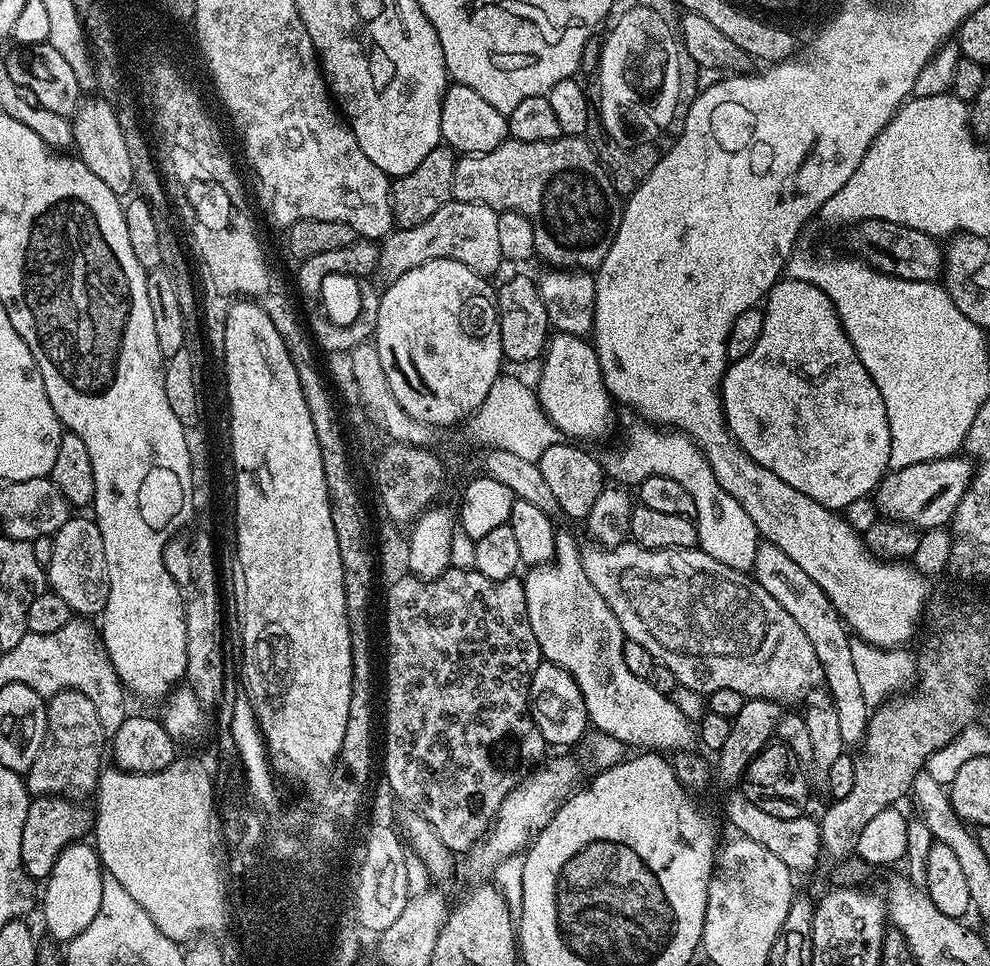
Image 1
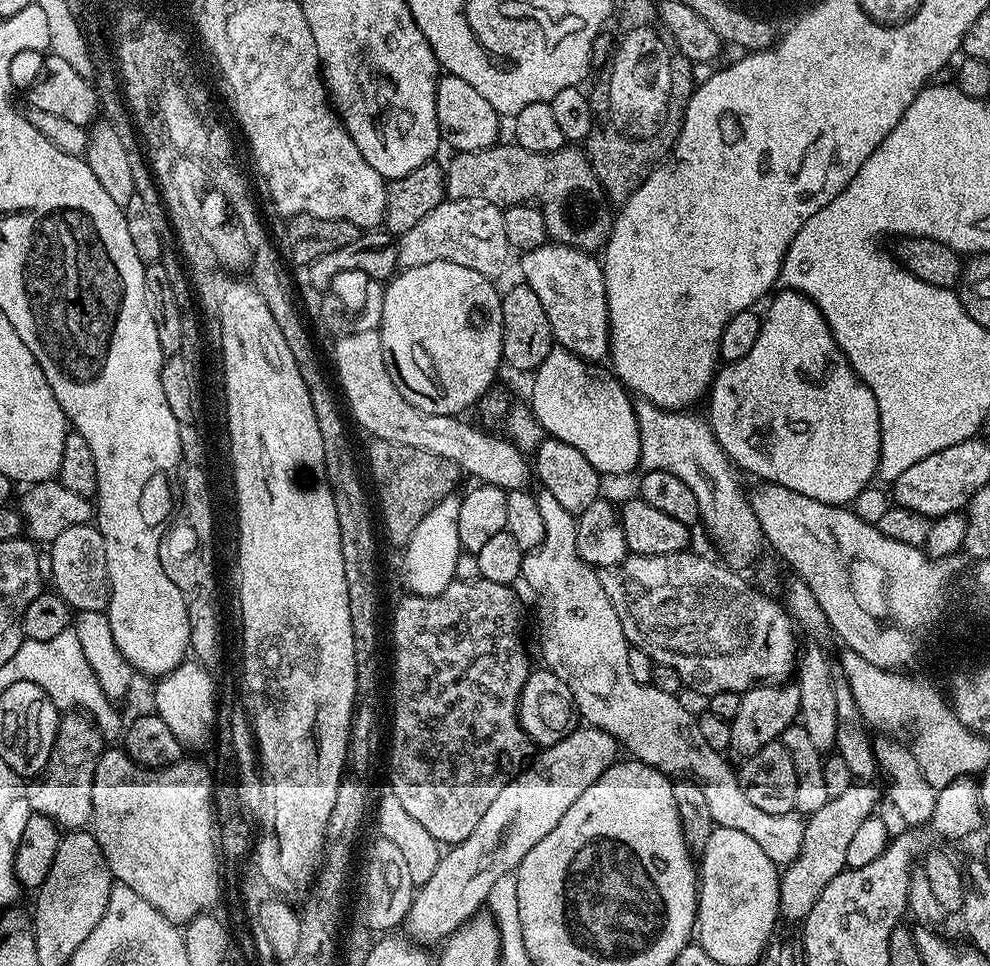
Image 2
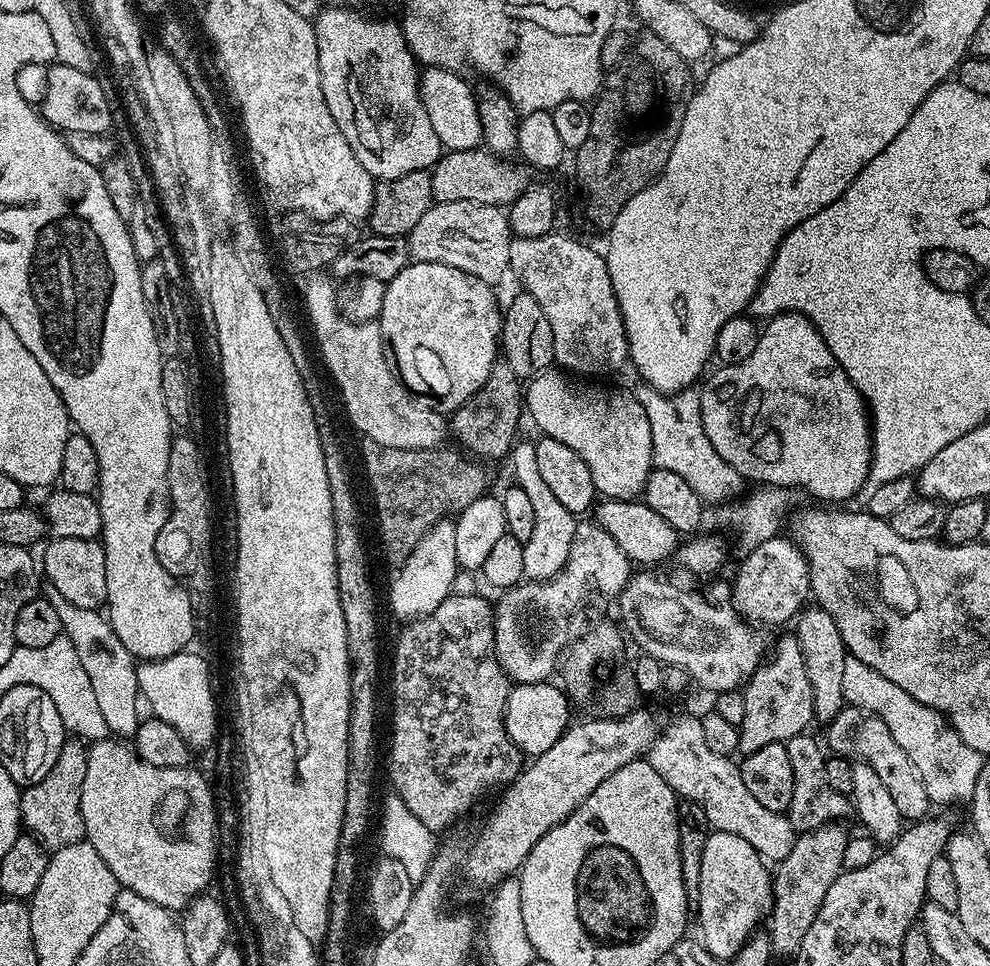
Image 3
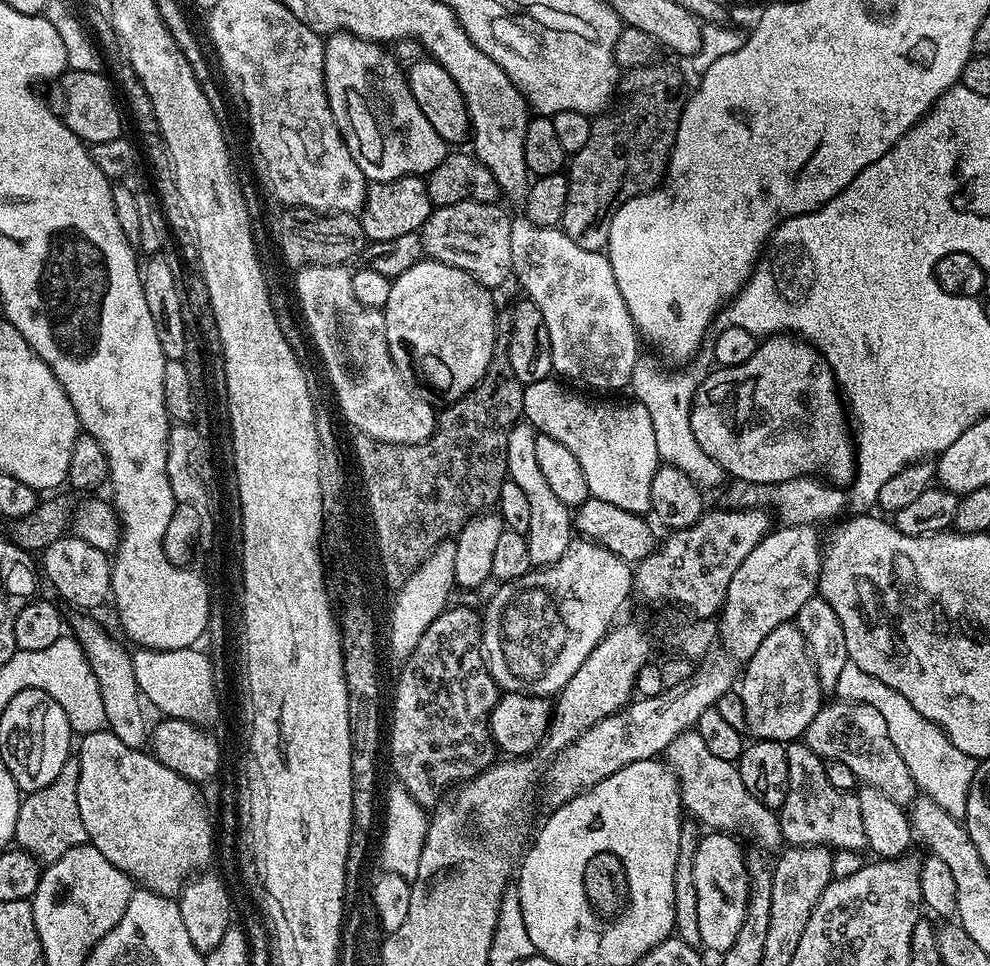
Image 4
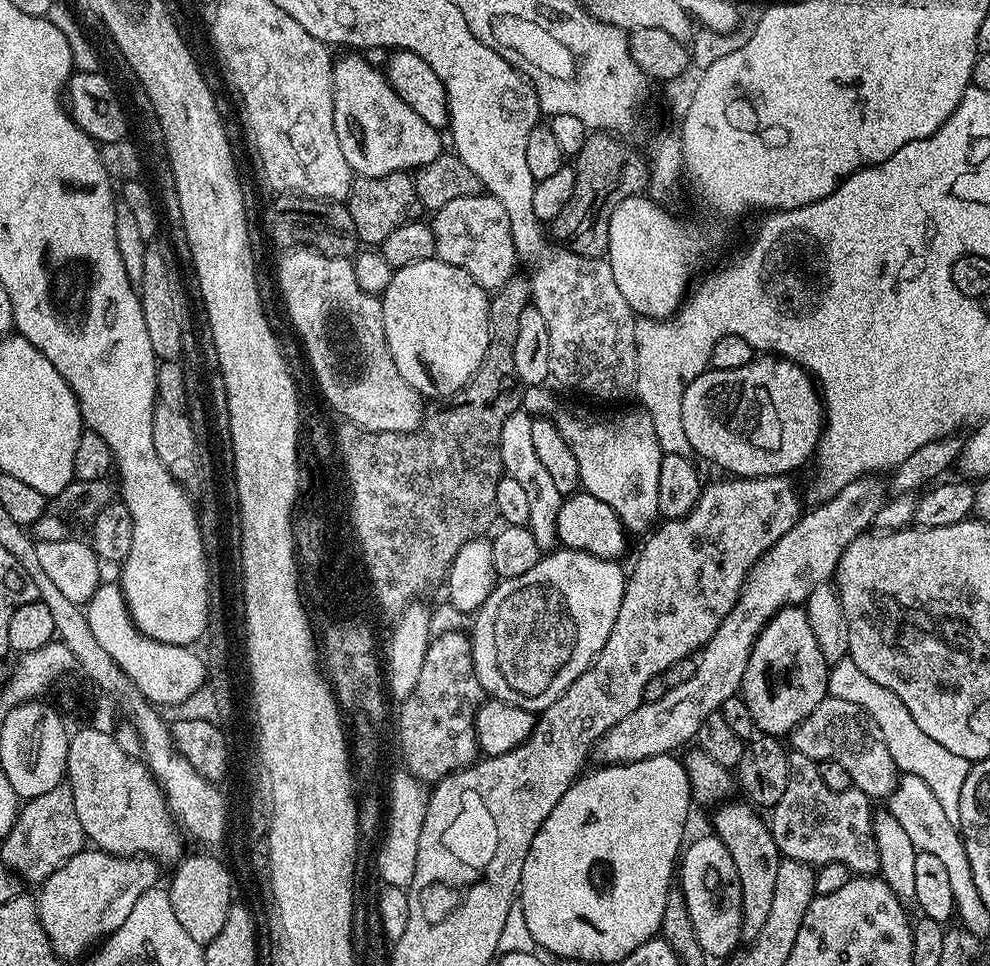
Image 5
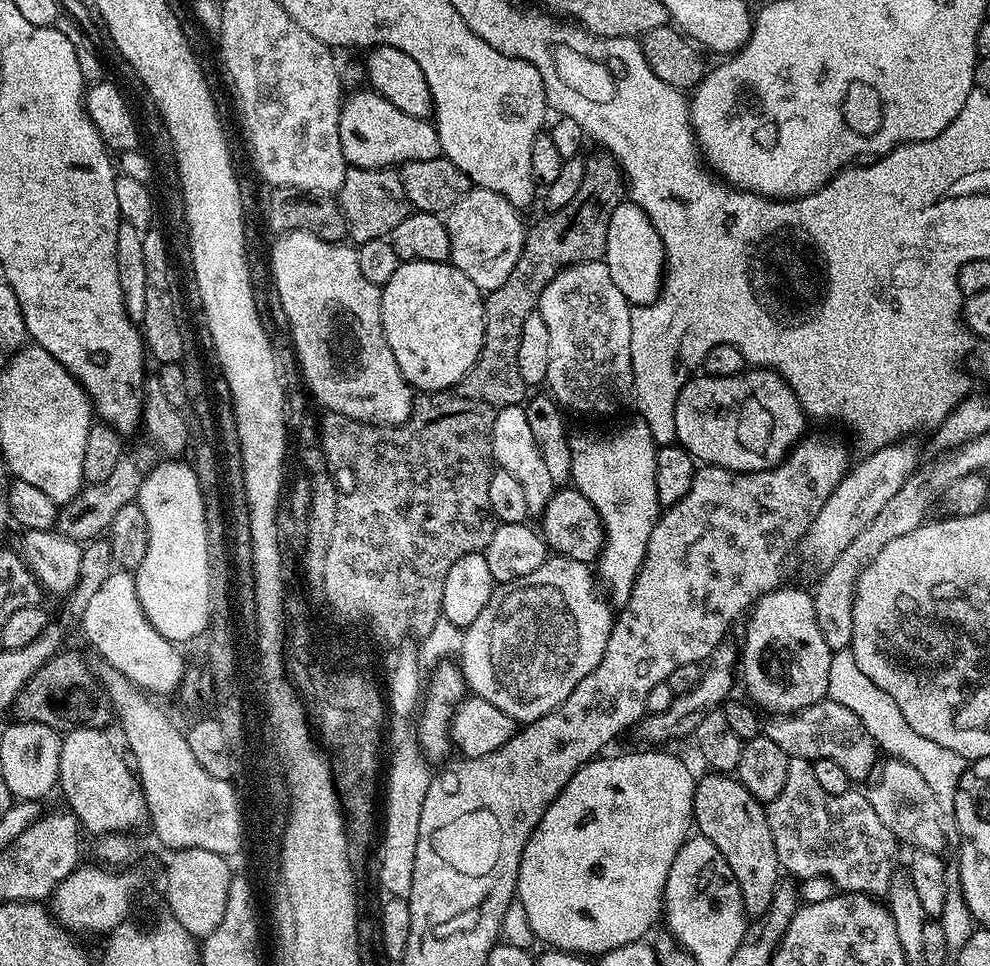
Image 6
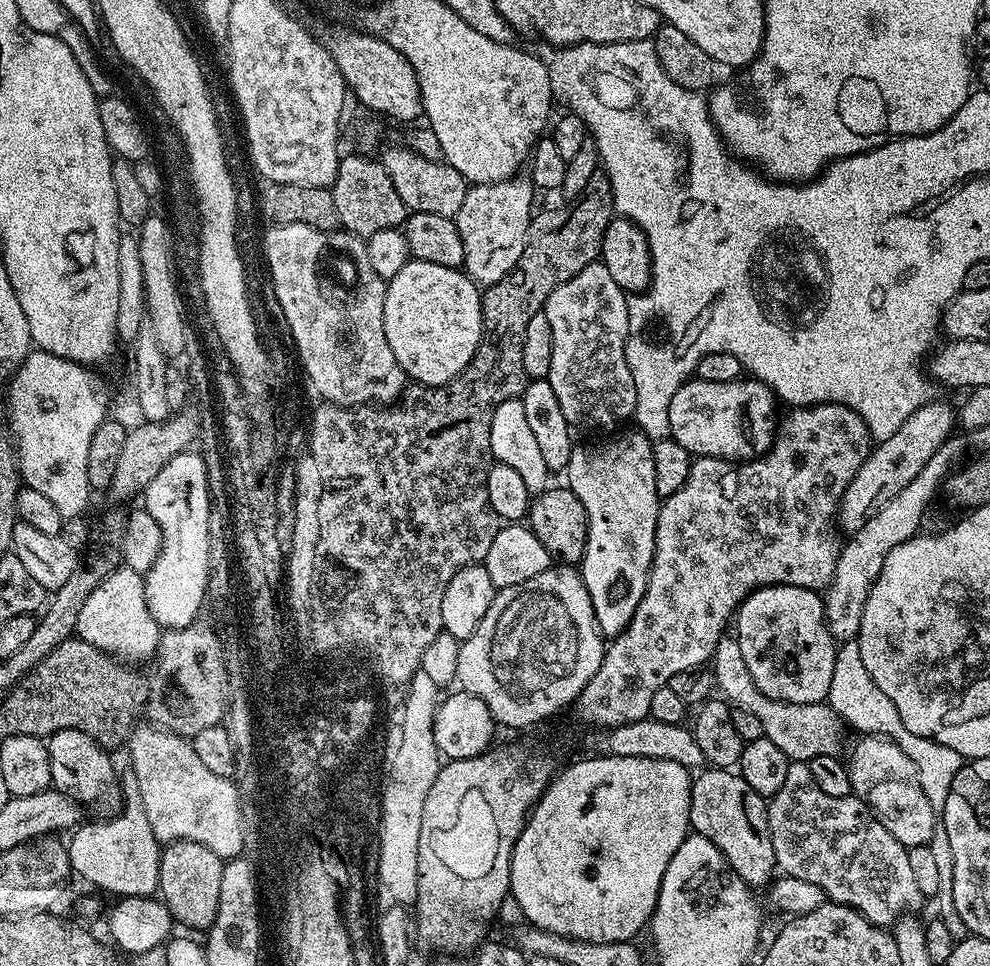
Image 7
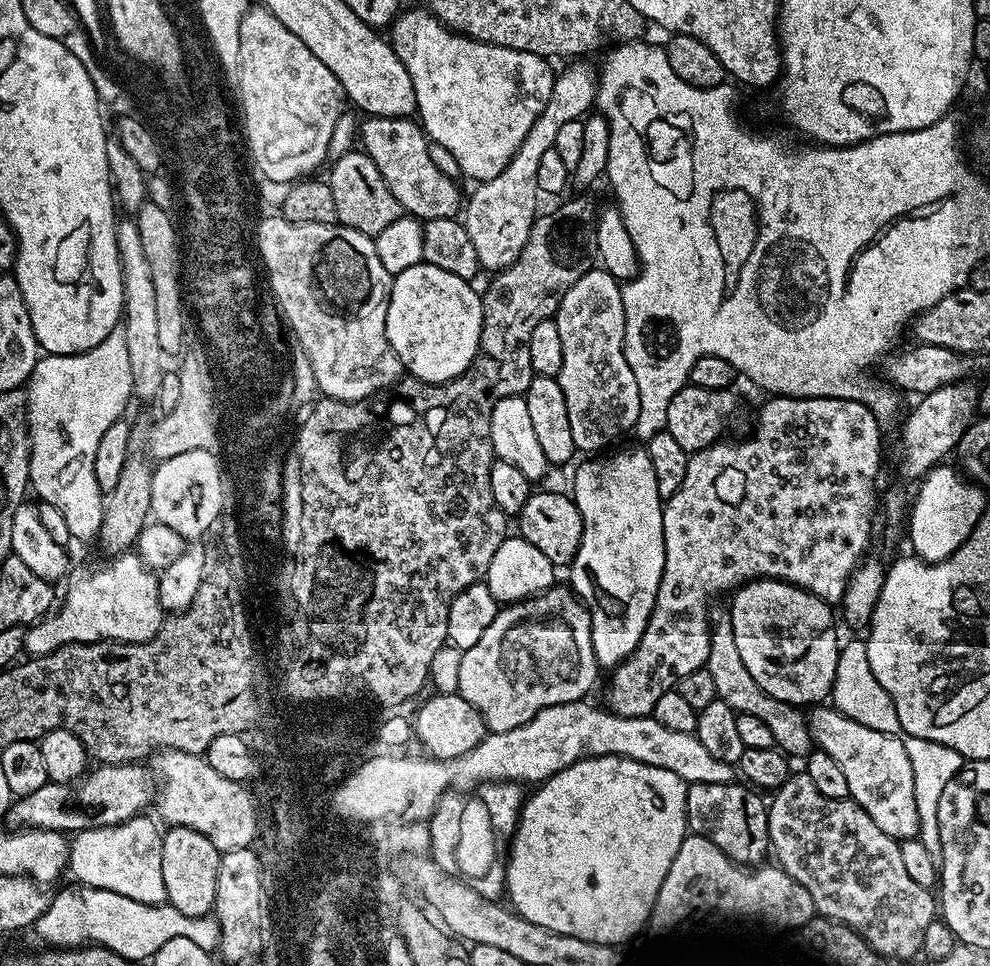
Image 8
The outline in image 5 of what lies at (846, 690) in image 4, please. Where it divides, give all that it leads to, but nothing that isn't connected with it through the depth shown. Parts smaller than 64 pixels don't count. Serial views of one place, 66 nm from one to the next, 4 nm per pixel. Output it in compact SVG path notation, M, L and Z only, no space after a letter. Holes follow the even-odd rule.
M918 722L914 724L884 724L884 731L878 736L881 740L888 736L888 741L884 744L886 747L892 744L890 758L894 758L897 769L905 776L922 778L922 782L926 782L926 786L930 786L934 798L938 798L946 818L950 818L952 824L959 825L958 806L962 803L962 785L966 783L970 761L960 757L959 754L953 754L950 750L946 750L946 746L942 746L939 742L934 742L934 738L930 738L919 729Z

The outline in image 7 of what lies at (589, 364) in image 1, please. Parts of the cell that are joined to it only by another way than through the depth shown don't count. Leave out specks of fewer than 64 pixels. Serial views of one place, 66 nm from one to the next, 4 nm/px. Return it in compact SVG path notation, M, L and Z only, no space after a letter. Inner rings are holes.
M637 431L636 436L629 436L624 432L621 436L616 436L612 441L600 440L597 444L580 444L577 443L573 452L570 454L570 462L566 469L566 487L575 492L578 502L582 502L582 506L586 510L586 518L590 525L588 541L586 542L586 550L584 551L584 559L578 566L578 571L582 582L586 586L586 590L590 594L590 602L594 606L594 614L596 615L596 624L605 637L615 638L626 630L626 626L630 622L630 618L634 618L634 610L640 601L640 592L638 591L638 580L636 584L636 560L644 560L651 562L654 558L654 538L656 537L656 513L658 511L658 497L654 490L654 454L650 451L650 441L645 432Z

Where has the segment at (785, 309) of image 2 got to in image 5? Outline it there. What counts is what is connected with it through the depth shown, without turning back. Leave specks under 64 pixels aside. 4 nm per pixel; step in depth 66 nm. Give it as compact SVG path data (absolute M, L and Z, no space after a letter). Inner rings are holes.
M771 354L757 355L738 370L705 370L688 383L678 405L678 423L690 442L692 452L736 478L792 474L818 448L824 430L824 410L811 377L792 360Z

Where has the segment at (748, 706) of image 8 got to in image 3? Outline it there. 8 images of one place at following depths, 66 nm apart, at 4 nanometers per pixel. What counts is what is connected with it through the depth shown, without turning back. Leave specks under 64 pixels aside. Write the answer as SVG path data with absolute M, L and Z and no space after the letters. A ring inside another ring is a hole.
M845 706L838 714L838 718L827 721L826 728L828 728L827 751L837 756L856 757L869 764L874 769L874 774L878 774L882 786L890 790L894 803L905 821L915 822L929 815L930 801L926 794L926 786L922 786L922 774L918 774L914 762L910 762L906 750L902 750L902 746L894 742L894 734L890 734L882 718L878 718L873 712L865 712L863 708Z

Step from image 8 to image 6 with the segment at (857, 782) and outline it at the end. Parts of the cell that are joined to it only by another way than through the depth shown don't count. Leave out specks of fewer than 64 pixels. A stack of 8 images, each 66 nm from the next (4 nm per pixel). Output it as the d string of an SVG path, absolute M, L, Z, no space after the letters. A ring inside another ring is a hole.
M885 759L879 765L874 779L868 786L866 795L870 806L874 806L874 814L878 814L878 818L882 818L886 830L890 830L901 845L909 844L909 849L921 852L943 853L945 851L945 817L940 815L938 801L934 799L930 786L926 786L922 774L918 774L918 770L914 770L914 766L910 766L902 760Z

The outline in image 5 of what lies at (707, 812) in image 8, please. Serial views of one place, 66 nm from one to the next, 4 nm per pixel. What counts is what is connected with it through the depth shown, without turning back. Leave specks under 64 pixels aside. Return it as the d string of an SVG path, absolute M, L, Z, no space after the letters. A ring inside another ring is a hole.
M736 799L715 805L711 831L722 842L722 846L726 846L732 859L734 880L740 890L740 938L741 941L751 942L758 938L766 917L770 915L782 857L765 817L760 817L763 815L751 803Z

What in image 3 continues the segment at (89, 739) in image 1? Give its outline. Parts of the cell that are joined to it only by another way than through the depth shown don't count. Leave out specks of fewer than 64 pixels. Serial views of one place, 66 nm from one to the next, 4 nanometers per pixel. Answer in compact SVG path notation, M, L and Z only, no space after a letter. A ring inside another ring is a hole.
M79 738L65 739L58 754L58 762L54 762L54 770L50 770L42 782L27 785L20 793L20 819L23 827L49 850L65 848L85 839L80 803L87 765L88 748L85 741Z

